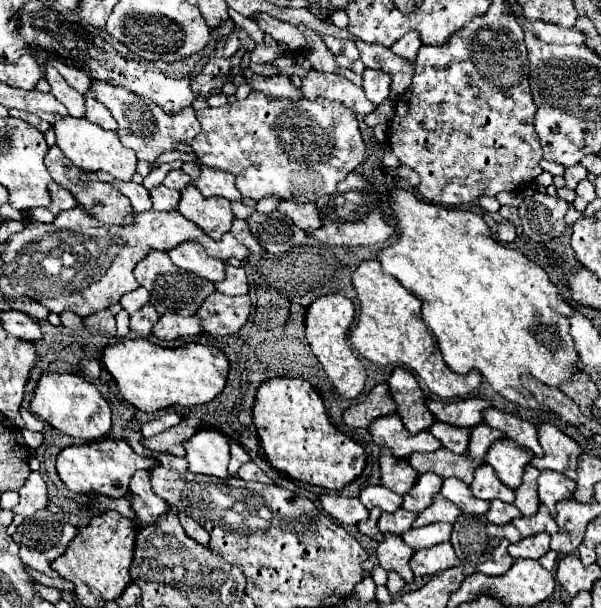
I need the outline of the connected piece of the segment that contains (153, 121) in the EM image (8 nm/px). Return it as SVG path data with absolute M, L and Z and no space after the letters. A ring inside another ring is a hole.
M95 80L89 90L95 94L95 98L113 114L113 118L117 120L119 124L119 140L123 142L123 146L131 148L139 160L145 160L145 162L155 162L161 152L169 152L175 148L177 142L187 142L191 144L193 138L199 134L201 126L195 118L195 110L193 106L187 106L183 108L179 114L165 114L155 102L151 100L145 100L143 96L137 96L133 92L125 92L123 88L117 88L109 82L99 82Z

